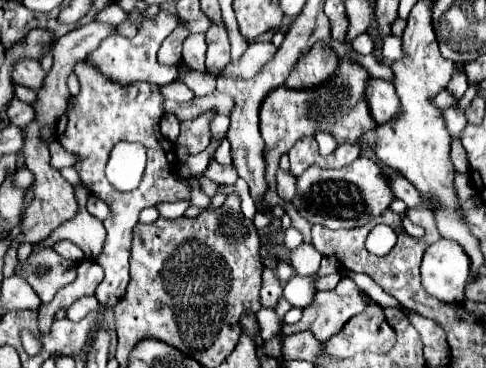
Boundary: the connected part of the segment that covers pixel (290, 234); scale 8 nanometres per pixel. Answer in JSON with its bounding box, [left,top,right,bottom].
[284,227,302,249]

